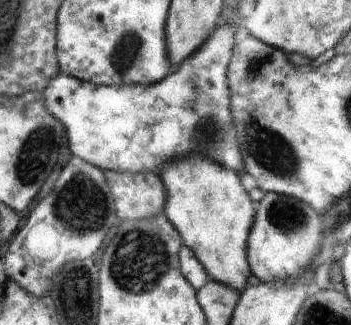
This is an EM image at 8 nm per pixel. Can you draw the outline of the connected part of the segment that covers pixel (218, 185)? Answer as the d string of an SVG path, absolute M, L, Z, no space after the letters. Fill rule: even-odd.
M189 154L163 164L159 176L168 192L163 214L183 238L184 246L195 254L210 279L241 293L251 274L246 247L255 208L239 176L201 154Z

